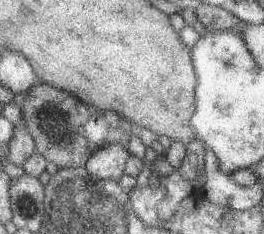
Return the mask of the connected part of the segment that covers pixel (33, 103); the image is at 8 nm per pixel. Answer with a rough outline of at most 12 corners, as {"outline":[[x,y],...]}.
{"outline":[[39,82],[21,108],[58,169],[136,133],[119,112]]}

